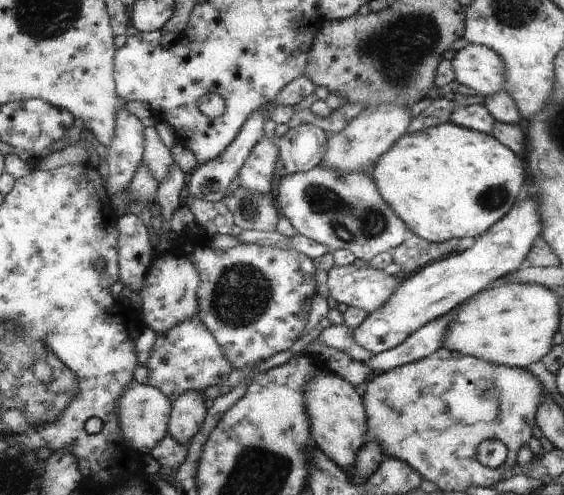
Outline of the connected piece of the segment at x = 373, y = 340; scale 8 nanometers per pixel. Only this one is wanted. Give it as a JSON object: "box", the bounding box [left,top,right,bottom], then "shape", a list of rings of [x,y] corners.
{"box":[351,192,540,354],"shape":[[[529,192],[522,201],[518,202],[518,205],[514,205],[506,215],[503,215],[500,221],[493,223],[490,229],[482,234],[482,237],[476,237],[473,245],[465,249],[464,253],[460,252],[450,255],[444,258],[444,261],[436,261],[436,263],[421,267],[411,275],[400,277],[397,288],[389,299],[385,301],[385,304],[370,312],[358,327],[351,330],[354,343],[373,354],[392,349],[400,345],[409,335],[412,335],[423,325],[441,318],[463,301],[478,293],[478,291],[485,290],[488,285],[491,285],[491,281],[494,282],[495,279],[502,277],[502,275],[508,275],[516,267],[522,267],[525,263],[526,252],[530,249],[530,245],[533,244],[533,239],[540,233],[540,224],[536,211],[537,202],[533,201],[532,192]]]}

